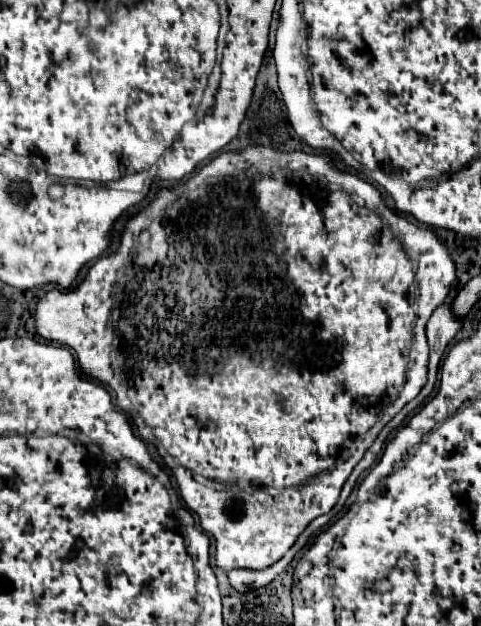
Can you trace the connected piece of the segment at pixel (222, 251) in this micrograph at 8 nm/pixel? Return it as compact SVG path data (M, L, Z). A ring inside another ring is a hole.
M252 144L242 150L242 158L218 154L190 180L180 182L174 188L160 188L156 192L156 198L144 210L130 216L122 232L122 246L116 254L98 258L96 264L88 270L86 278L76 288L66 292L48 290L36 304L36 332L50 342L58 342L72 348L78 358L80 370L84 374L98 378L100 382L116 390L118 406L126 386L126 400L122 402L122 410L134 422L140 438L154 448L154 452L164 460L166 466L172 466L170 470L174 472L182 500L186 502L188 510L192 510L200 518L200 526L204 528L204 532L208 532L214 538L216 566L224 572L230 572L234 568L258 570L276 564L294 546L298 536L306 530L306 526L314 518L328 514L336 506L344 482L348 480L354 466L362 460L364 452L374 442L374 436L378 436L378 432L390 422L390 418L394 418L404 408L404 404L414 400L418 392L424 388L426 368L428 368L426 320L430 320L432 312L444 302L452 282L456 280L456 264L448 248L436 236L436 232L424 226L416 226L408 222L404 216L390 210L384 204L380 192L372 184L360 180L356 174L340 170L330 156L280 152L272 146ZM278 176L282 176L284 182L280 190L276 188L278 184L276 180L280 180ZM164 216L170 218L168 222L172 228L174 258L160 258L160 254L164 254L166 248L160 248L158 244L154 246L150 244L148 224ZM132 230L138 230L138 234L136 240L130 244L128 240L132 240ZM128 246L130 246L130 256L122 260ZM112 286L114 286L114 296L110 308ZM416 292L419 292L418 310L414 310L411 304L411 300L416 300Z

